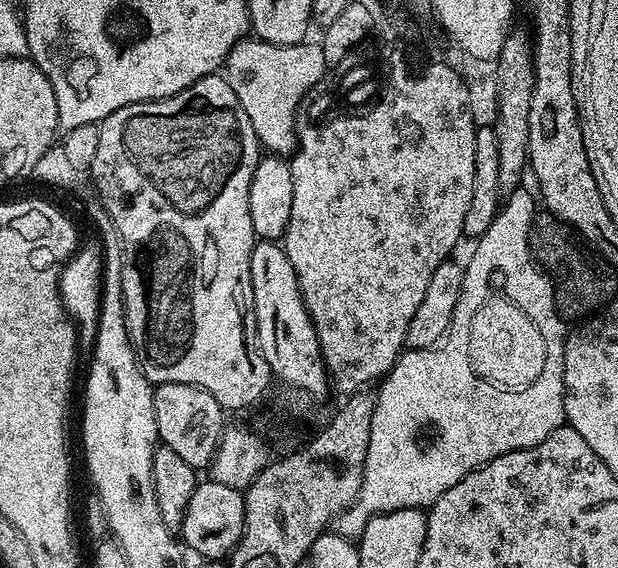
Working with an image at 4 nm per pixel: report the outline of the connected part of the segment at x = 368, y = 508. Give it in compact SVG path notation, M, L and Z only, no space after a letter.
M515 188L513 192L507 193L506 203L490 222L490 226L475 241L476 249L472 252L468 264L463 265L464 281L462 282L462 294L458 298L458 306L454 306L454 318L448 327L448 333L443 340L434 348L413 348L401 352L396 364L388 372L383 380L379 381L378 391L376 392L376 405L374 414L370 422L370 446L366 450L366 462L364 463L364 477L360 487L360 495L353 502L351 508L341 512L334 521L334 528L341 536L349 538L359 538L366 522L370 522L372 516L377 516L380 512L393 512L403 508L419 508L427 510L432 507L433 502L442 498L450 486L462 482L466 474L470 474L475 468L481 468L494 458L498 458L507 452L522 450L523 448L533 448L538 446L545 438L565 423L564 415L564 362L558 362L558 348L550 350L546 336L542 334L542 328L536 324L536 320L520 306L520 302L510 294L508 290L508 280L506 272L502 270L504 264L524 264L526 256L524 252L532 252L532 247L528 245L528 238L532 234L532 221L538 215L537 197L526 194L524 188Z

